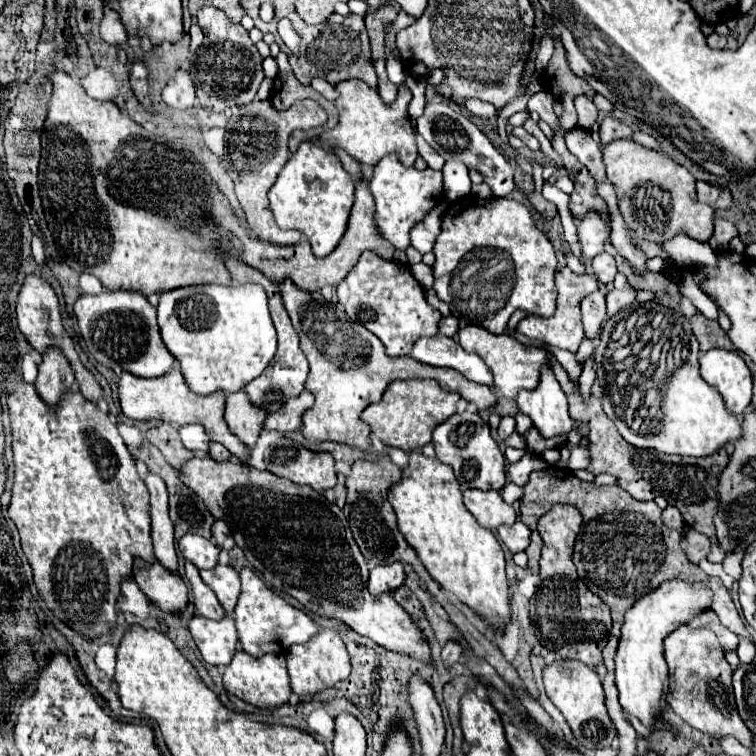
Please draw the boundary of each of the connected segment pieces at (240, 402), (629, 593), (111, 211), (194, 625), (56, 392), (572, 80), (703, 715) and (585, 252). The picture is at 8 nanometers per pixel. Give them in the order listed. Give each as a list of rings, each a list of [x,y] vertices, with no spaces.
[[[240,389],[226,395],[224,417],[232,433],[236,433],[240,441],[248,445],[248,449],[252,449],[262,429],[262,423],[268,417],[268,411],[260,411],[260,407],[252,407],[252,403],[248,403],[248,395],[244,395],[244,389]]]
[[[546,469],[546,471],[538,471],[530,475],[530,481],[524,485],[524,495],[520,499],[520,519],[524,525],[530,527],[532,531],[532,543],[526,549],[528,555],[528,567],[538,573],[540,565],[540,549],[542,549],[542,537],[538,533],[538,519],[548,513],[554,505],[572,505],[580,511],[584,523],[580,529],[580,535],[576,537],[576,545],[574,545],[574,565],[578,567],[578,575],[584,581],[584,585],[596,593],[608,607],[612,613],[612,635],[620,635],[620,627],[622,627],[622,619],[624,613],[644,595],[648,595],[648,591],[654,591],[656,587],[660,587],[660,583],[664,581],[672,581],[672,579],[680,579],[680,581],[704,581],[706,573],[698,567],[694,567],[688,561],[686,551],[682,549],[682,533],[678,529],[668,529],[664,527],[660,515],[662,509],[654,503],[654,501],[638,501],[632,495],[628,495],[620,485],[592,485],[592,483],[584,483],[580,481],[572,471],[566,469]]]
[[[62,71],[52,75],[52,83],[54,93],[48,105],[48,119],[44,123],[38,173],[44,215],[54,235],[56,249],[64,261],[74,271],[94,273],[106,289],[142,291],[142,295],[150,295],[170,291],[180,285],[230,285],[230,273],[220,255],[230,251],[244,263],[260,269],[270,279],[282,281],[284,277],[290,277],[300,289],[316,291],[324,285],[338,285],[366,249],[388,261],[394,257],[396,247],[392,247],[392,243],[388,243],[374,227],[374,199],[366,179],[356,181],[356,201],[350,213],[348,229],[328,257],[314,257],[306,239],[292,247],[276,247],[274,243],[250,239],[248,235],[238,237],[234,231],[234,215],[226,207],[222,193],[214,187],[212,179],[204,173],[190,151],[148,133],[126,117],[116,103],[88,97],[84,87]]]
[[[194,615],[188,623],[188,629],[200,649],[202,657],[210,665],[228,665],[234,651],[238,633],[232,617],[222,617],[218,621],[210,621],[206,617]]]
[[[50,347],[42,355],[42,363],[38,365],[38,377],[34,383],[40,397],[46,403],[54,405],[58,403],[60,395],[72,387],[72,383],[74,383],[74,371],[66,355],[60,349]]]
[[[556,39],[554,45],[556,45],[556,51],[548,67],[542,73],[542,85],[564,105],[564,113],[560,115],[560,125],[564,129],[570,129],[570,127],[576,127],[578,123],[578,115],[574,109],[574,97],[578,95],[592,97],[594,91],[588,85],[588,81],[580,79],[578,75],[572,75],[572,69],[568,67],[568,61],[566,61],[566,51],[560,39]]]
[[[680,625],[664,639],[664,657],[670,667],[670,691],[666,695],[668,705],[694,729],[708,733],[712,739],[736,737],[744,747],[752,749],[754,735],[742,723],[734,695],[732,695],[732,667],[724,659],[724,649],[718,637],[706,627],[692,629]]]
[[[588,213],[588,217],[584,221],[580,221],[578,225],[578,241],[582,247],[582,263],[590,263],[592,257],[596,257],[598,253],[604,251],[604,241],[608,237],[606,225],[600,219],[600,215]]]

